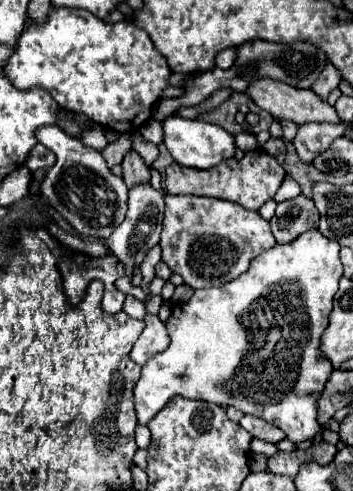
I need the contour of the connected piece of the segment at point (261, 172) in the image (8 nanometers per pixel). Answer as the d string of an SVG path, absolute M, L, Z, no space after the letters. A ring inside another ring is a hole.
M264 150L248 152L240 162L236 158L226 160L224 164L218 164L216 168L208 170L196 170L186 168L180 164L172 164L166 168L166 188L170 194L194 194L194 196L212 196L212 198L224 198L242 204L248 210L258 210L266 200L274 198L276 190L284 182L284 168L274 160L274 156L266 154Z

